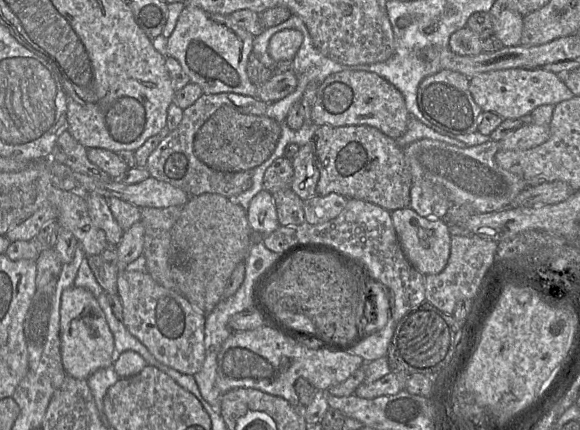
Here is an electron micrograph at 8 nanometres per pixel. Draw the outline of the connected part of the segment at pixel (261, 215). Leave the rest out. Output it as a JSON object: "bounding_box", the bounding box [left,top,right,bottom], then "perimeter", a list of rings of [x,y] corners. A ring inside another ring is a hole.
{"bounding_box":[247,189,280,237],"perimeter":[[[263,189],[251,199],[247,218],[253,234],[260,237],[271,234],[280,226],[273,196],[269,191]]]}

